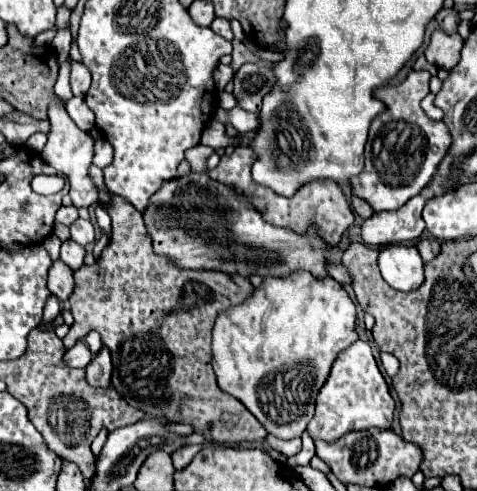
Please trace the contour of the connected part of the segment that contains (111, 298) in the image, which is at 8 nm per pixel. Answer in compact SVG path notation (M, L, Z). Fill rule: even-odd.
M109 194L109 202L101 202L101 206L111 216L113 236L107 248L101 252L101 258L93 266L83 264L81 270L73 274L75 288L69 296L69 306L75 322L69 328L69 334L63 338L63 344L71 348L89 330L97 330L103 344L111 350L111 386L125 398L127 404L143 410L145 416L189 424L193 432L205 436L207 440L263 440L267 436L267 430L235 396L223 392L217 386L217 378L211 368L211 330L217 316L231 306L247 302L255 286L241 276L175 268L171 262L167 262L167 258L153 254L149 236L145 234L145 224L141 222L141 212L137 208L129 206L129 202L125 198L119 198L117 194Z

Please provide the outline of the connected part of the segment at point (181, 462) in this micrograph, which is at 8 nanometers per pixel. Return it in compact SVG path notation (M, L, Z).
M181 446L179 450L175 450L175 452L171 454L175 468L183 468L185 464L189 464L189 462L193 460L193 456L195 456L201 448L203 448L203 446Z

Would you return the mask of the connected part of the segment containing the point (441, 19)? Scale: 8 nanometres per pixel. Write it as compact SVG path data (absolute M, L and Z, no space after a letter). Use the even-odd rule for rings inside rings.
M441 8L435 18L437 18L437 22L439 22L443 32L447 32L447 34L455 34L457 32L457 28L459 28L459 12L457 10Z

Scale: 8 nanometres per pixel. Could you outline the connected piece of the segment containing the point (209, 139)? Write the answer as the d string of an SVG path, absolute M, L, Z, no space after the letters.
M211 119L203 130L200 144L216 149L226 148L228 146L238 146L235 138L229 138L225 132L225 125L217 120Z

